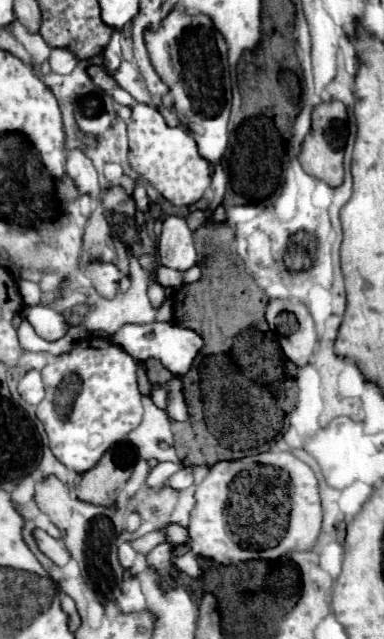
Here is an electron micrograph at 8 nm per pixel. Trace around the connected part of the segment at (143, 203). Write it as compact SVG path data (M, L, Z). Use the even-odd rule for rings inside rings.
M141 177L137 179L133 197L135 197L137 209L141 209L141 211L147 211L147 209L149 209L149 199L147 199L147 193L145 193L145 179L141 179Z

